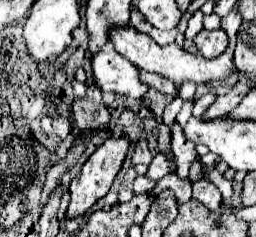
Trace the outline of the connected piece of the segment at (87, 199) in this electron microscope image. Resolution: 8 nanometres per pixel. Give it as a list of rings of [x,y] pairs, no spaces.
[[[108,138],[96,152],[84,162],[80,174],[70,182],[70,206],[66,217],[84,216],[102,196],[108,194],[118,170],[128,152],[126,138]]]

